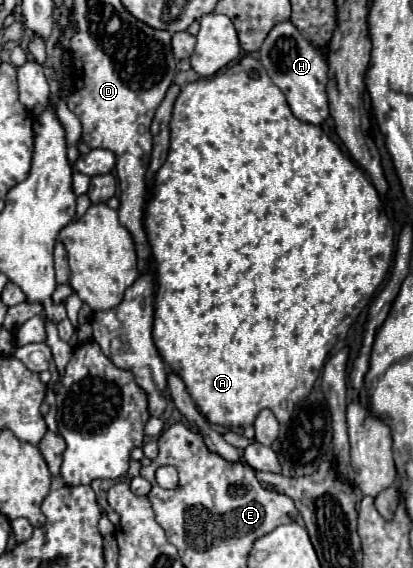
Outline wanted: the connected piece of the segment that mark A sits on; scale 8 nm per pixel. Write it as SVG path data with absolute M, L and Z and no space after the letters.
M253 56L241 58L223 74L183 86L173 104L173 118L169 122L169 128L169 156L155 176L155 188L145 212L147 238L151 254L157 262L159 276L159 294L155 296L153 322L155 346L165 364L183 378L201 414L211 424L245 428L255 422L257 414L263 408L269 408L281 424L289 422L295 402L311 392L331 348L339 340L345 340L361 310L372 301L385 276L388 276L395 249L393 224L383 210L375 186L364 171L319 126L305 124L291 114L283 92L271 82L263 64Z

